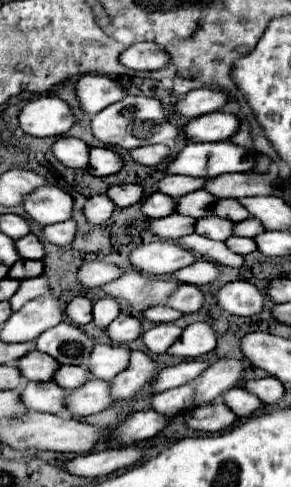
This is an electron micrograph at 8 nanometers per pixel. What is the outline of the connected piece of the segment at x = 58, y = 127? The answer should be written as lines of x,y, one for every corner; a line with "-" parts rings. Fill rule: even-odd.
56,96
32,100
20,112
20,128
38,138
64,136
74,126
74,122
76,118
70,106

